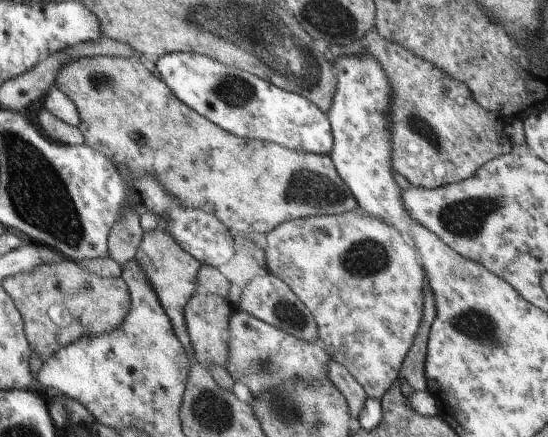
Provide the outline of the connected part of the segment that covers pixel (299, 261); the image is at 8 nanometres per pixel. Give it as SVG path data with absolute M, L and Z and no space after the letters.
M359 207L336 215L313 215L284 222L273 229L271 233L267 233L266 239L267 244L264 251L268 262L267 270L276 275L277 278L284 279L287 285L296 293L297 298L301 299L301 302L304 302L305 306L308 306L308 309L312 311L319 326L319 343L331 356L331 360L346 366L357 379L357 382L364 386L367 396L382 400L384 394L392 388L399 378L399 368L402 368L403 360L407 360L405 356L408 356L407 352L411 352L409 348L412 348L411 344L414 344L418 331L421 330L422 318L425 318L426 278L424 270L421 270L421 266L417 262L415 250L401 238L401 234L397 232L397 229L391 228L391 225L383 224L383 221L377 220L377 217L370 215L367 211L361 212Z

